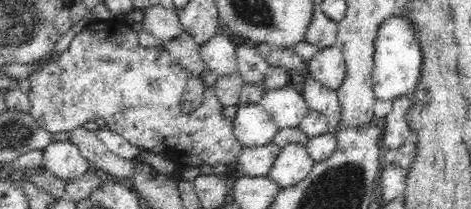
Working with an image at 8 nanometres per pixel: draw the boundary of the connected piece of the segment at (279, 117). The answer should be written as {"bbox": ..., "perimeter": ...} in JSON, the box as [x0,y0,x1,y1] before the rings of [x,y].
{"bbox":[259,86,310,129],"perimeter":[[[291,86],[260,93],[259,104],[270,114],[280,129],[299,127],[310,111],[304,97]]]}

